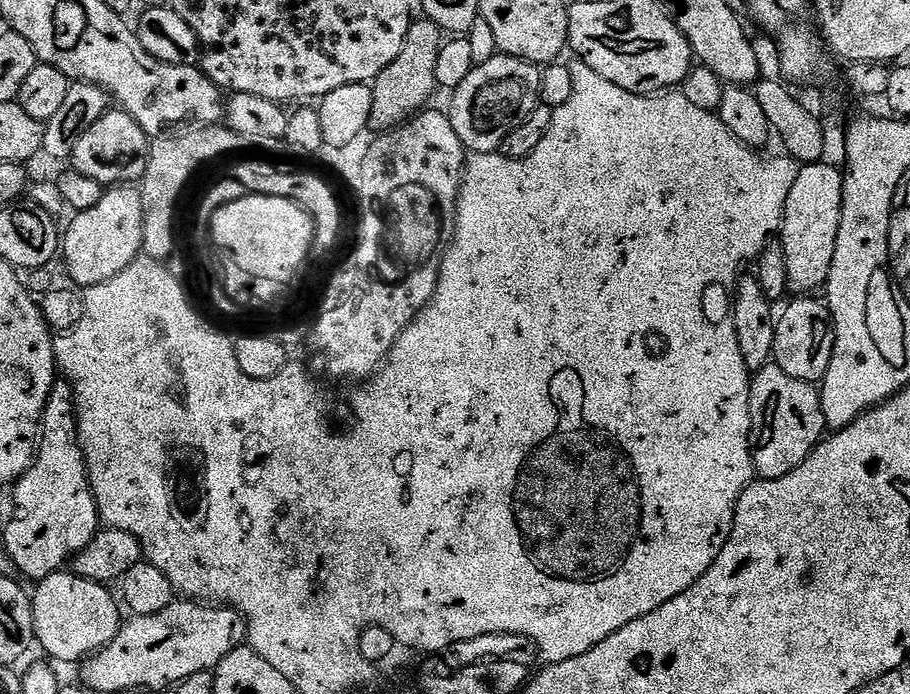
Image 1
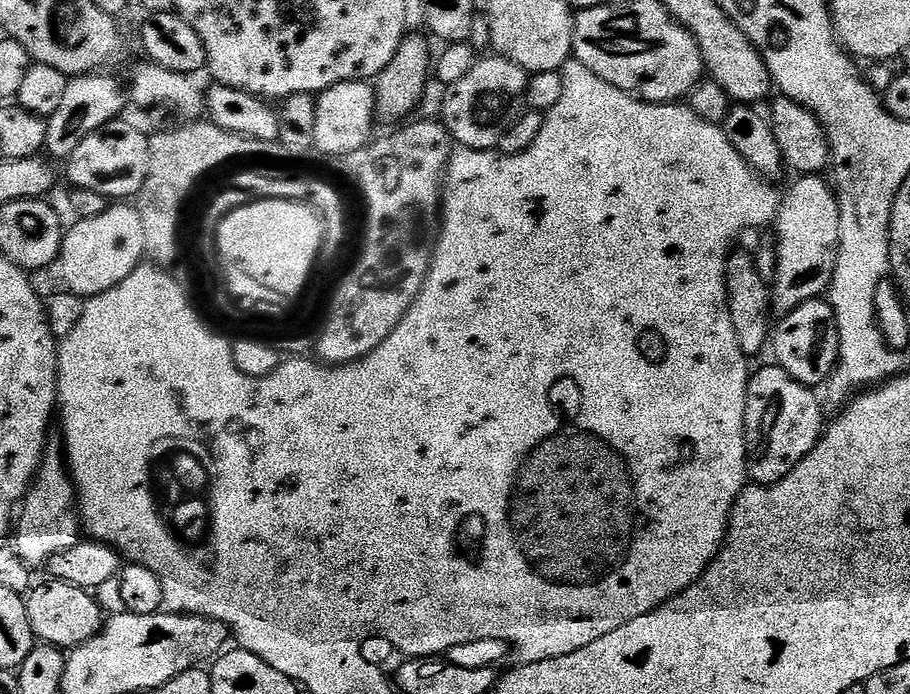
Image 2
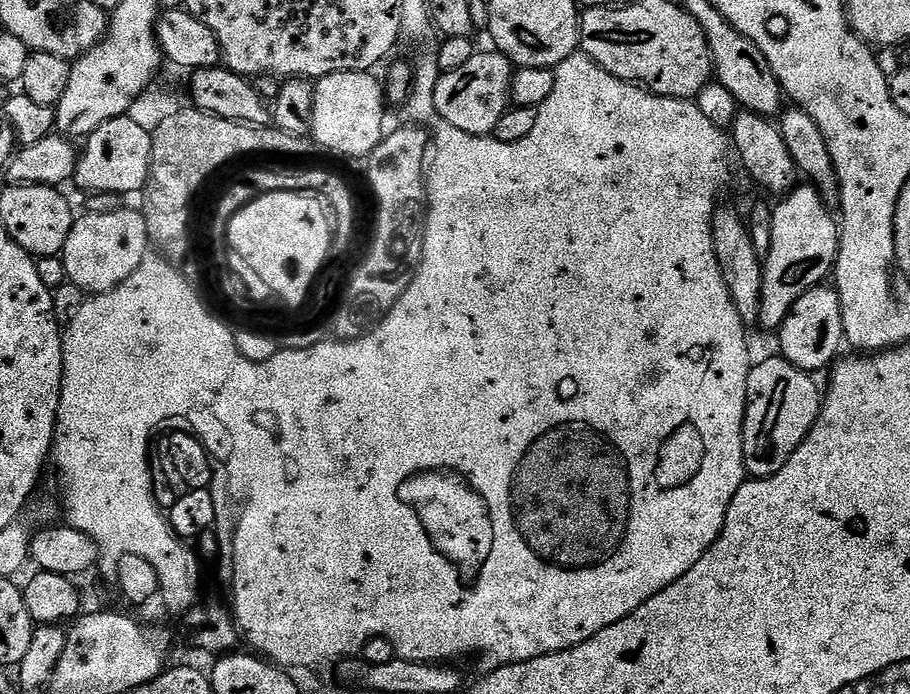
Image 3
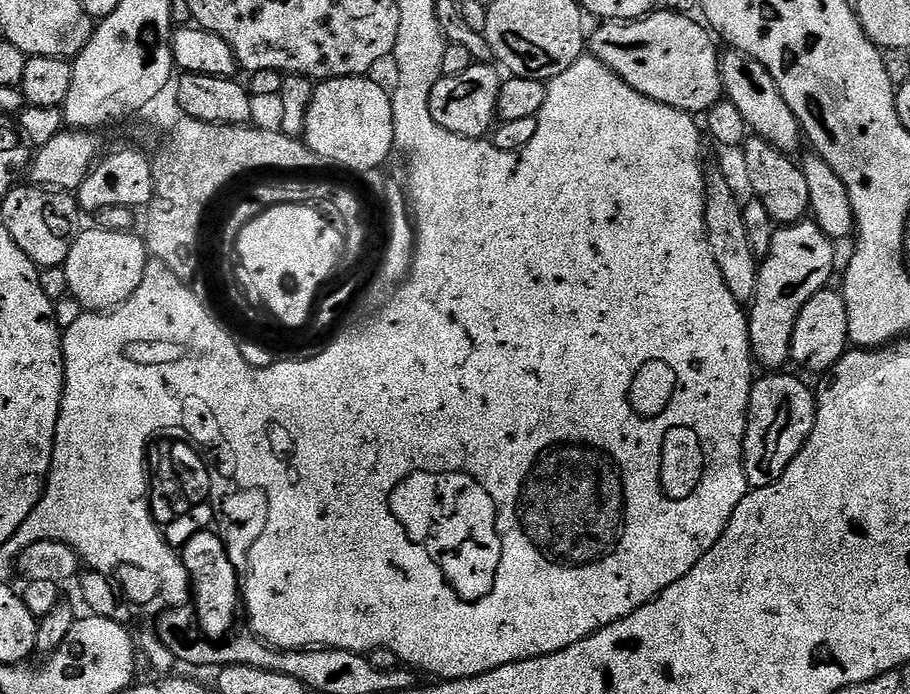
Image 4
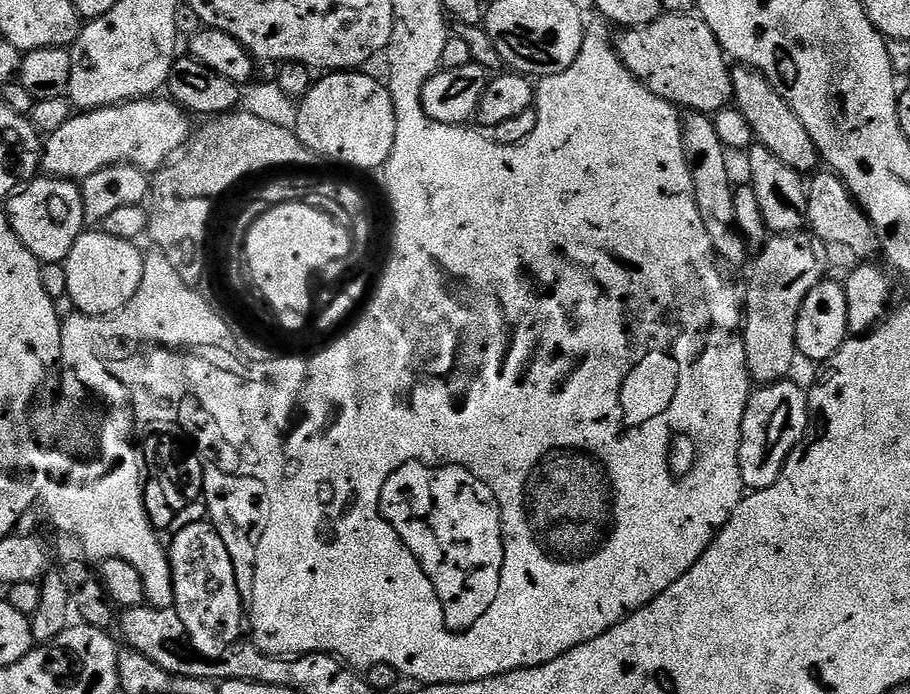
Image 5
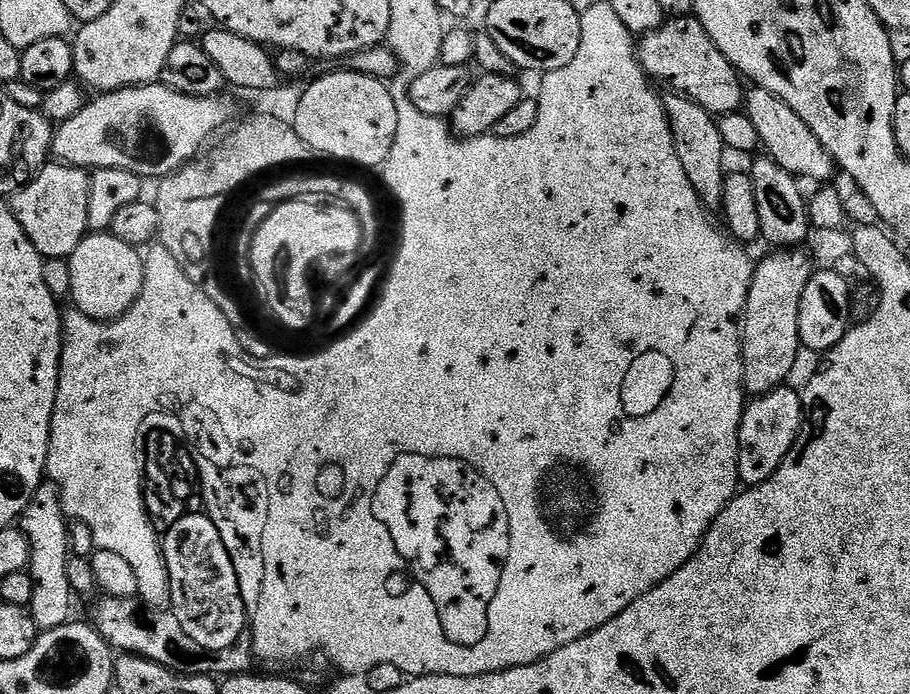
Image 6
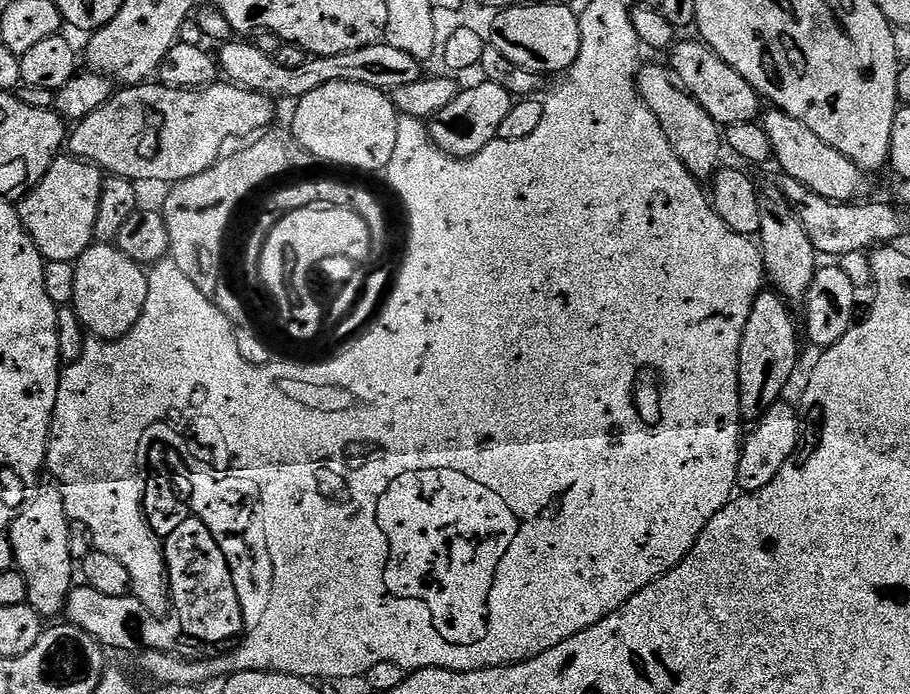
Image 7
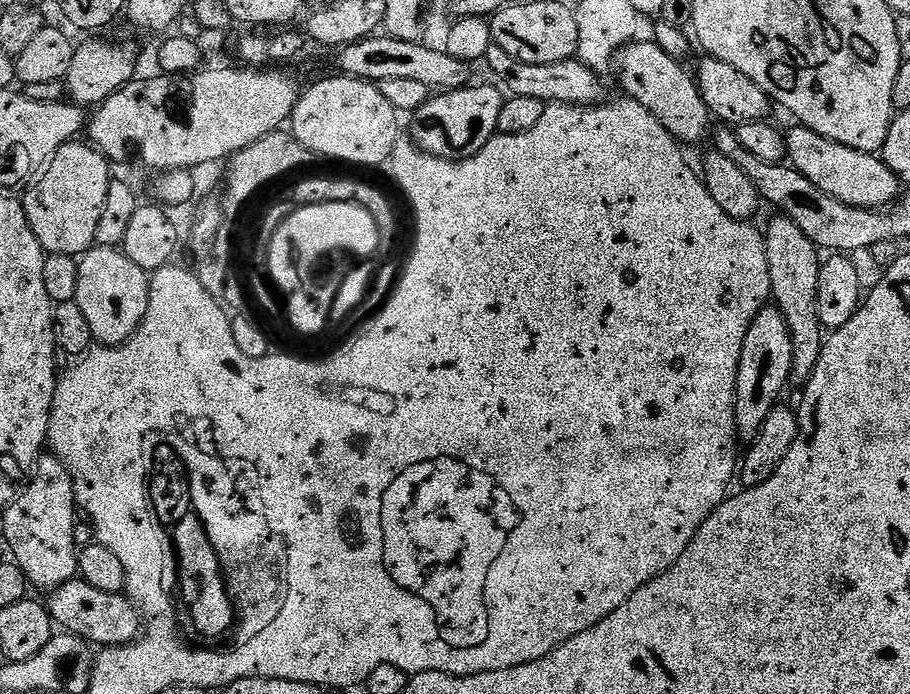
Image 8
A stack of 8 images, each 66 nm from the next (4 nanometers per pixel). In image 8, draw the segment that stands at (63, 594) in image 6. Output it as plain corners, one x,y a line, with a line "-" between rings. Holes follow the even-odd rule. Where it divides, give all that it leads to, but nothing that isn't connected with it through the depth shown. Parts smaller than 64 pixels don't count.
51,454
37,460
28,489
21,491
15,501
3,509
4,540
12,551
11,559
24,572
33,589
54,590
73,579
78,572
78,543
76,516
78,505
72,475

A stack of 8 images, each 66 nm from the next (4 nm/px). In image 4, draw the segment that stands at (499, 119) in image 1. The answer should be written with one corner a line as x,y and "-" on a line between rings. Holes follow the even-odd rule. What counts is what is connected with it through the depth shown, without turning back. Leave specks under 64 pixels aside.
474,62
458,74
441,76
439,82
432,85
428,94
428,109
438,126
460,136
484,138
491,133
498,120
496,106
502,75
499,67
491,68
490,65
488,62

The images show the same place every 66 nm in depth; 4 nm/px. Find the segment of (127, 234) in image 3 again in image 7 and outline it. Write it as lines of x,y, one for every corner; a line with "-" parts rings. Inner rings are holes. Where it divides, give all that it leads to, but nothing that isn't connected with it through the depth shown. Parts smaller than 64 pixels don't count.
93,243
92,247
75,261
74,298
71,307
93,337
117,340
127,334
138,322
148,293
148,272
135,264
112,244

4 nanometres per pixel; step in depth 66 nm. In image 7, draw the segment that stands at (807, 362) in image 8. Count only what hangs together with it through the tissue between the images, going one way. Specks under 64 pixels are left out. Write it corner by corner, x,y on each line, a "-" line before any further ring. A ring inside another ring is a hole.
779,191
764,192
760,197
762,222
758,233
758,247
764,255
764,274
767,283
792,306
803,305
810,282
816,277
818,253
810,242
798,214

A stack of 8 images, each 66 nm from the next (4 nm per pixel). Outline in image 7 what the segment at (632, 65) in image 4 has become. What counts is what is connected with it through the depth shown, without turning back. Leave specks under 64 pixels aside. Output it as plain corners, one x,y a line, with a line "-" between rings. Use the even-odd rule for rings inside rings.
696,38
682,40
671,49
670,68
684,91
700,103
702,110
706,110
706,114
710,114
710,118
714,118
721,126
759,121
762,116
762,97
754,90
754,86
750,86
750,82
746,82
746,78
742,78
738,70
734,70
722,58
718,58
716,51
707,44

